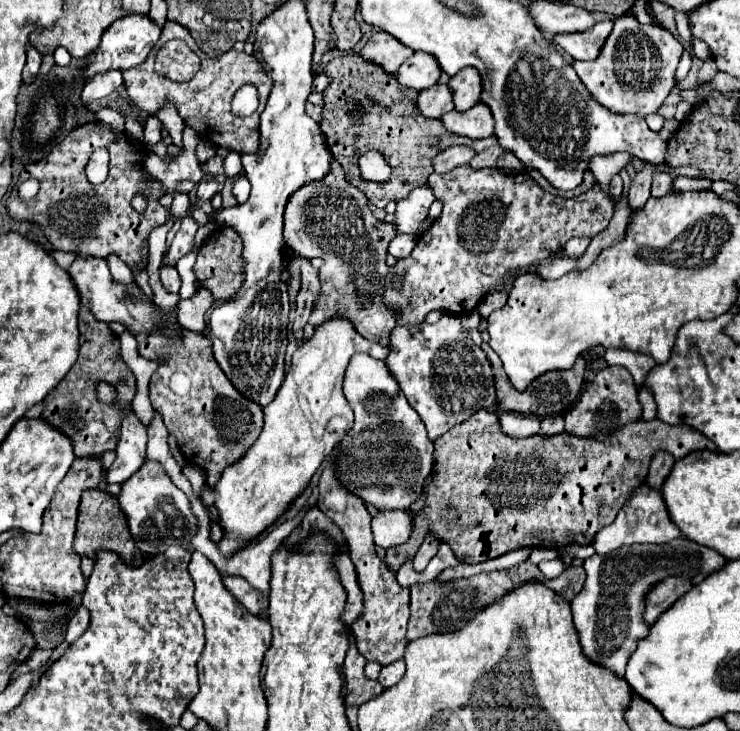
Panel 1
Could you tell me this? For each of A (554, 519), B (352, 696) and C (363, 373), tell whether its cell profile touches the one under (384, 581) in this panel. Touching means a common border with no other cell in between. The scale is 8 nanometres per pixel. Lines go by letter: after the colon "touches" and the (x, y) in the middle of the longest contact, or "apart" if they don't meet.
A: touches (389, 567)
B: touches (358, 648)
C: touches (346, 488)

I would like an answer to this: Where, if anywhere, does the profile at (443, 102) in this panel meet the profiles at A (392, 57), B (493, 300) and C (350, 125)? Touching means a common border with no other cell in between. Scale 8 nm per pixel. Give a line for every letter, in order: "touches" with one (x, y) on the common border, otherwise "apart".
A: apart
B: apart
C: touches (423, 113)

